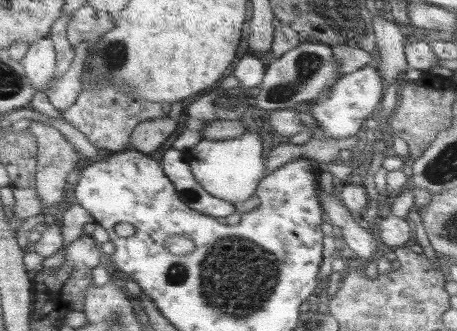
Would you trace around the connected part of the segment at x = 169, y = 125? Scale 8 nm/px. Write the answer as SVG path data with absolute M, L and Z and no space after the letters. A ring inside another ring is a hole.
M168 116L143 121L131 133L130 144L132 149L149 155L157 151L169 139L169 135L175 133L175 129L177 129L177 120L169 119Z

